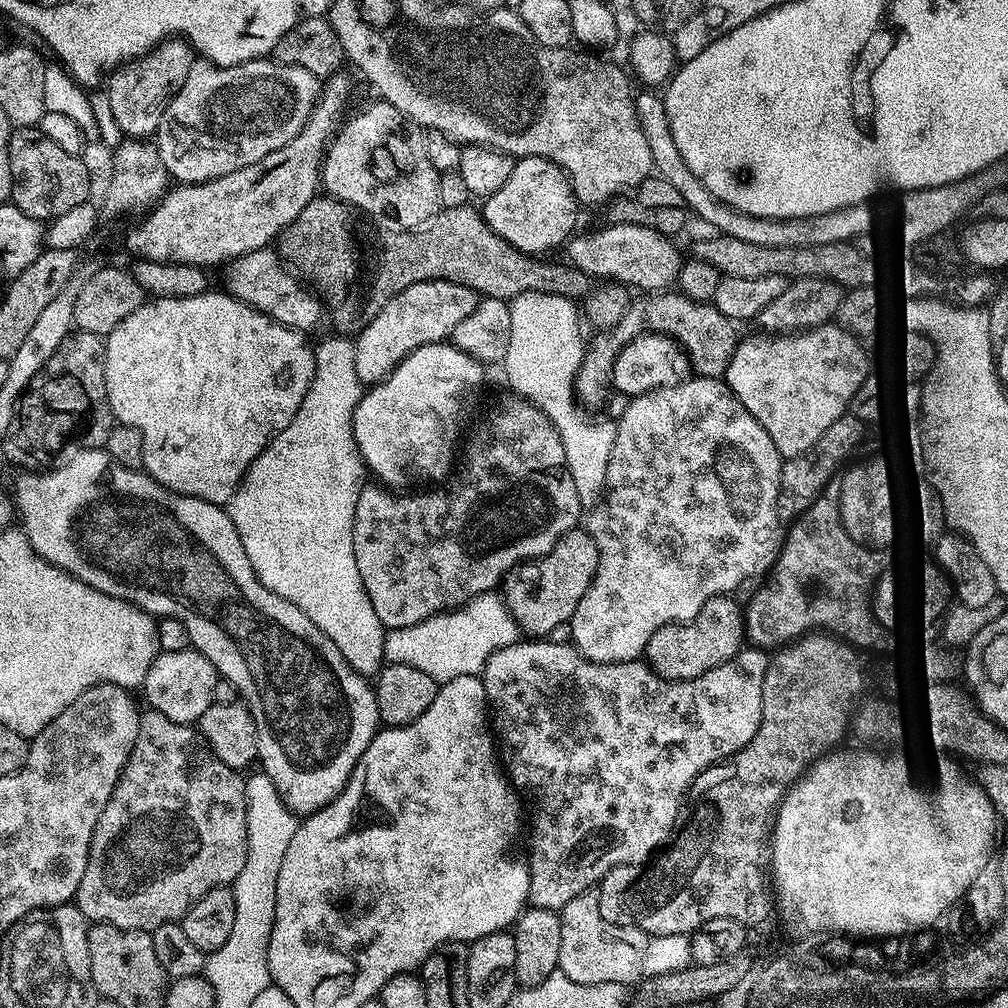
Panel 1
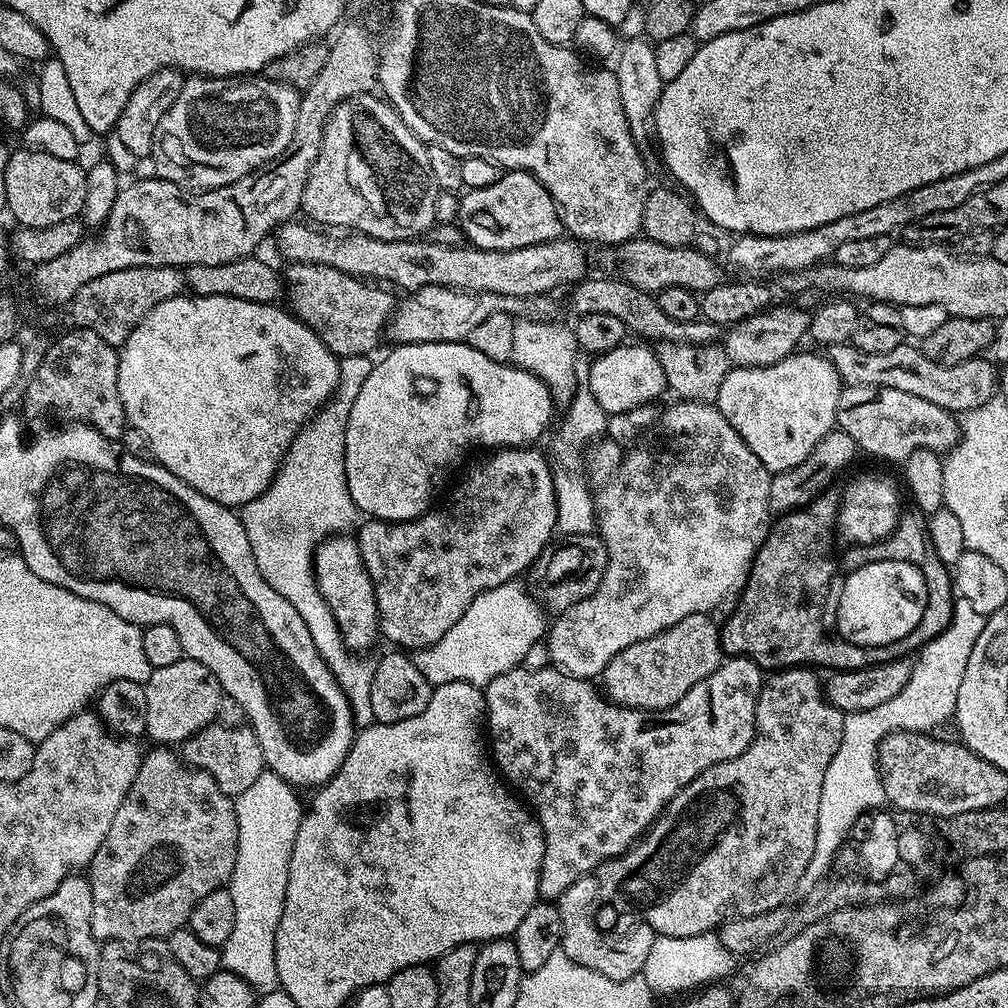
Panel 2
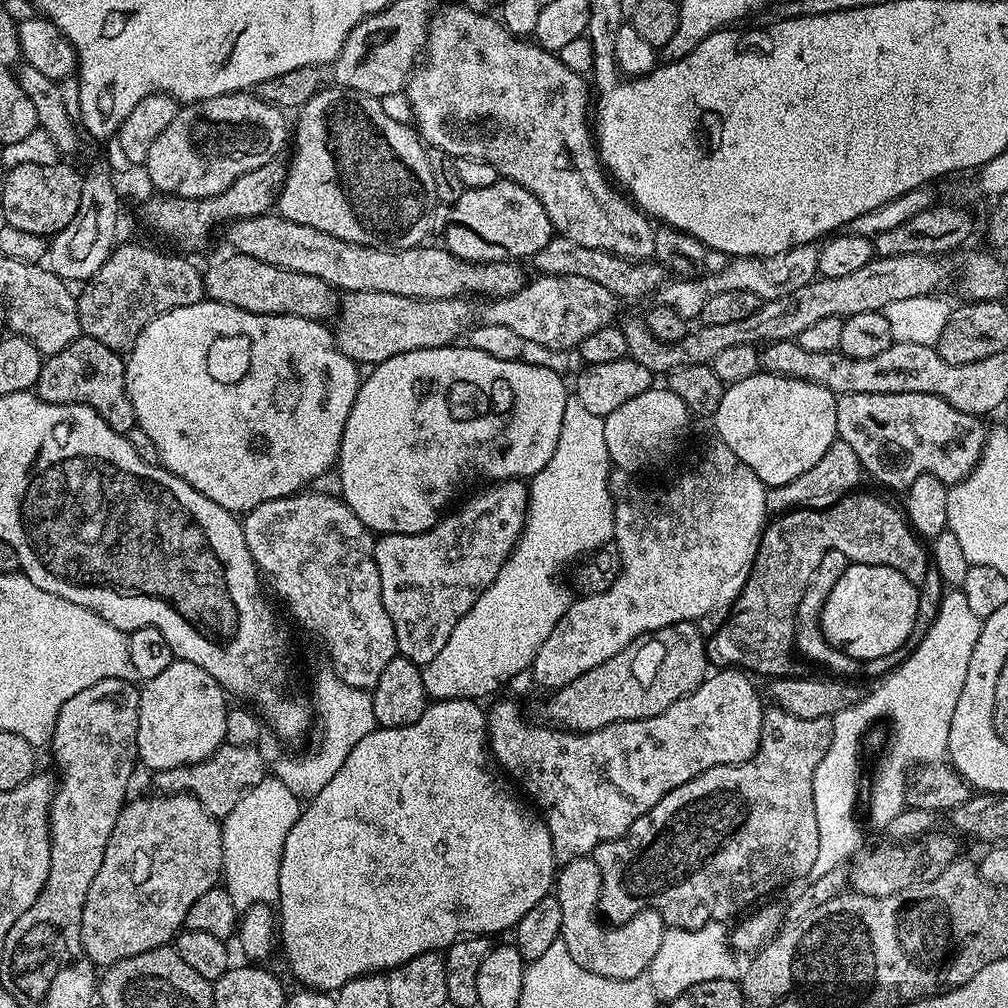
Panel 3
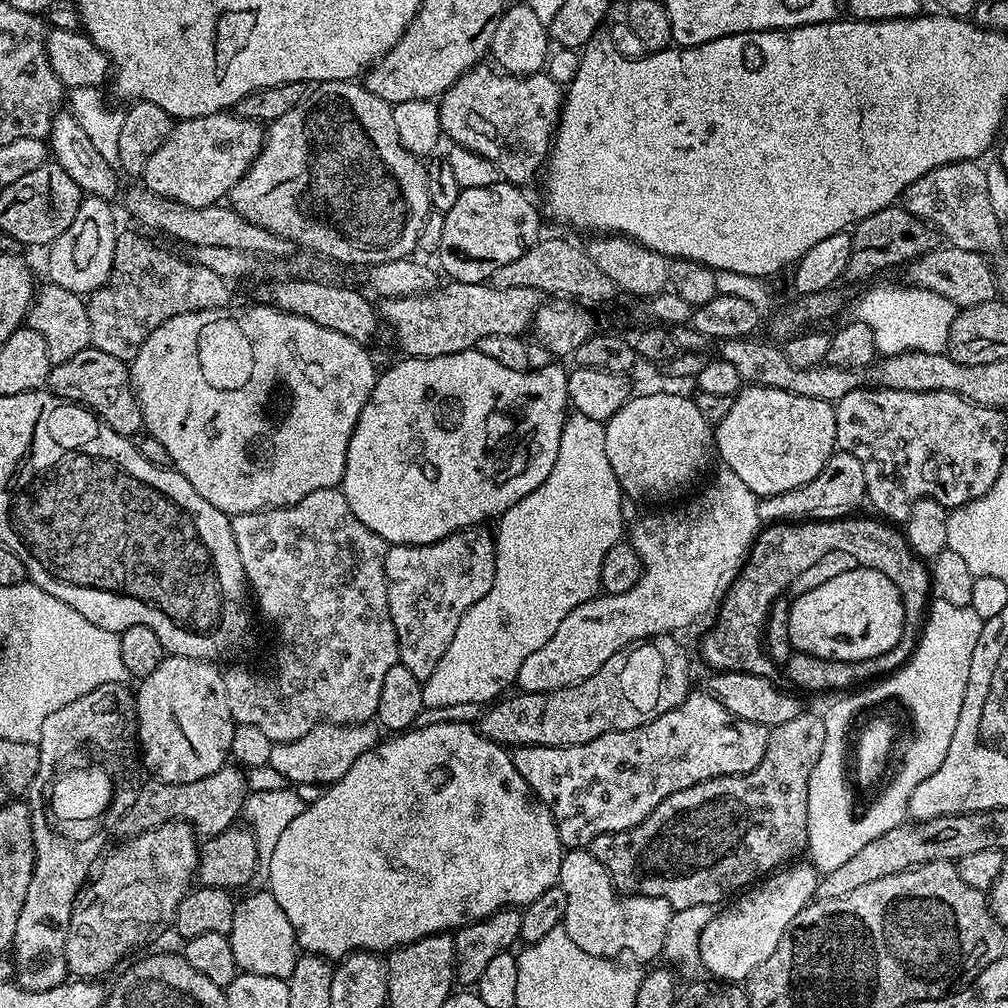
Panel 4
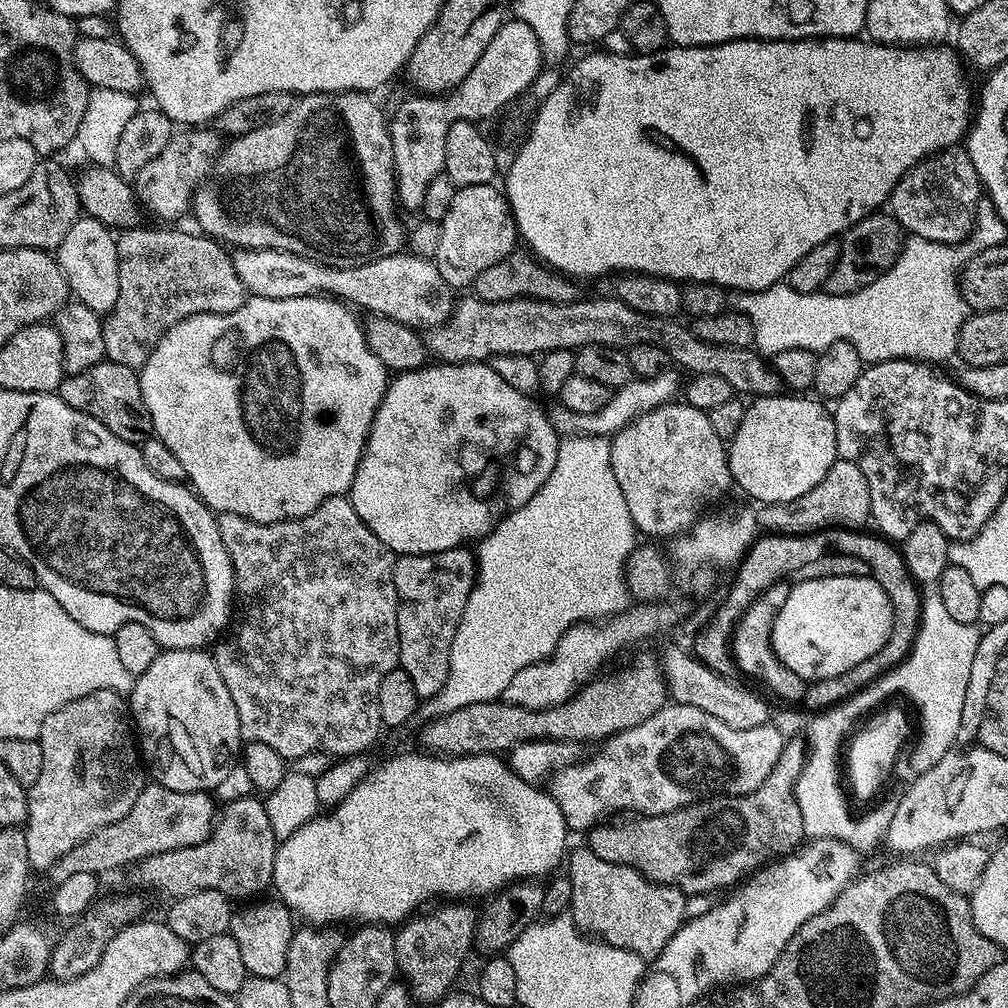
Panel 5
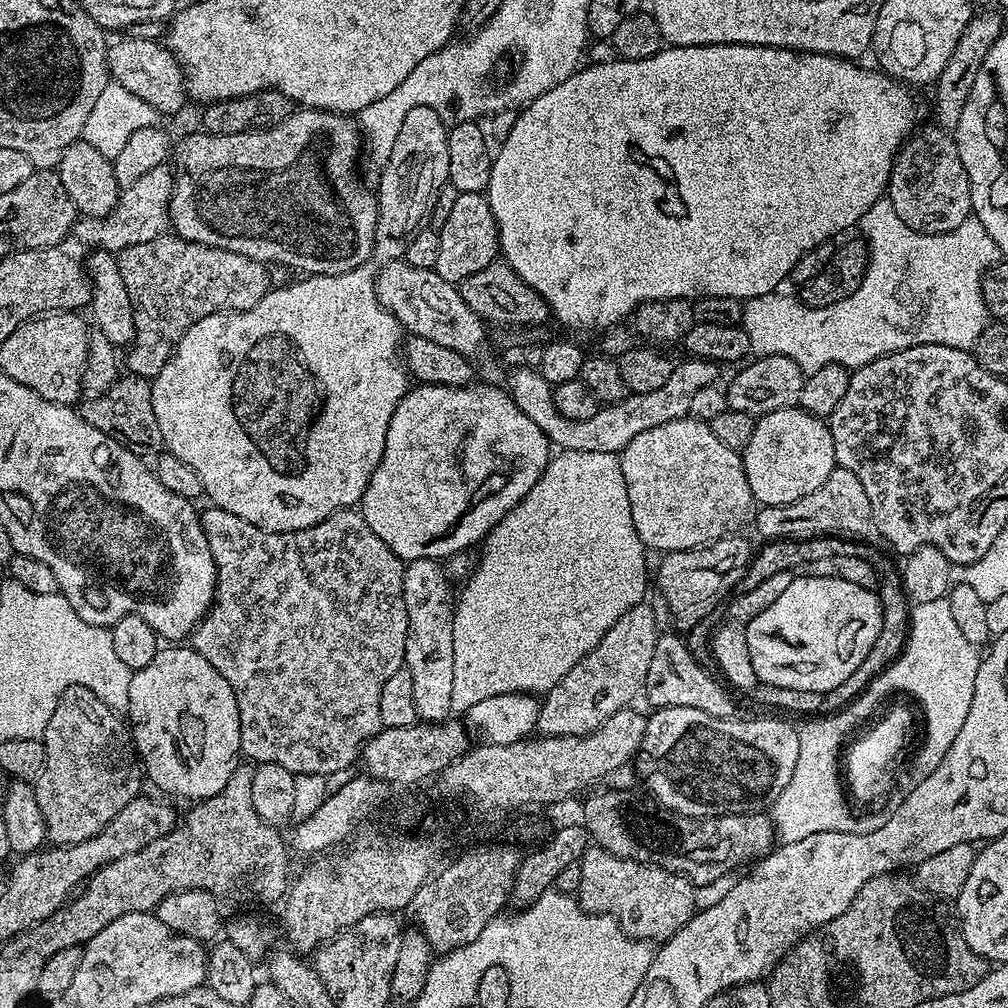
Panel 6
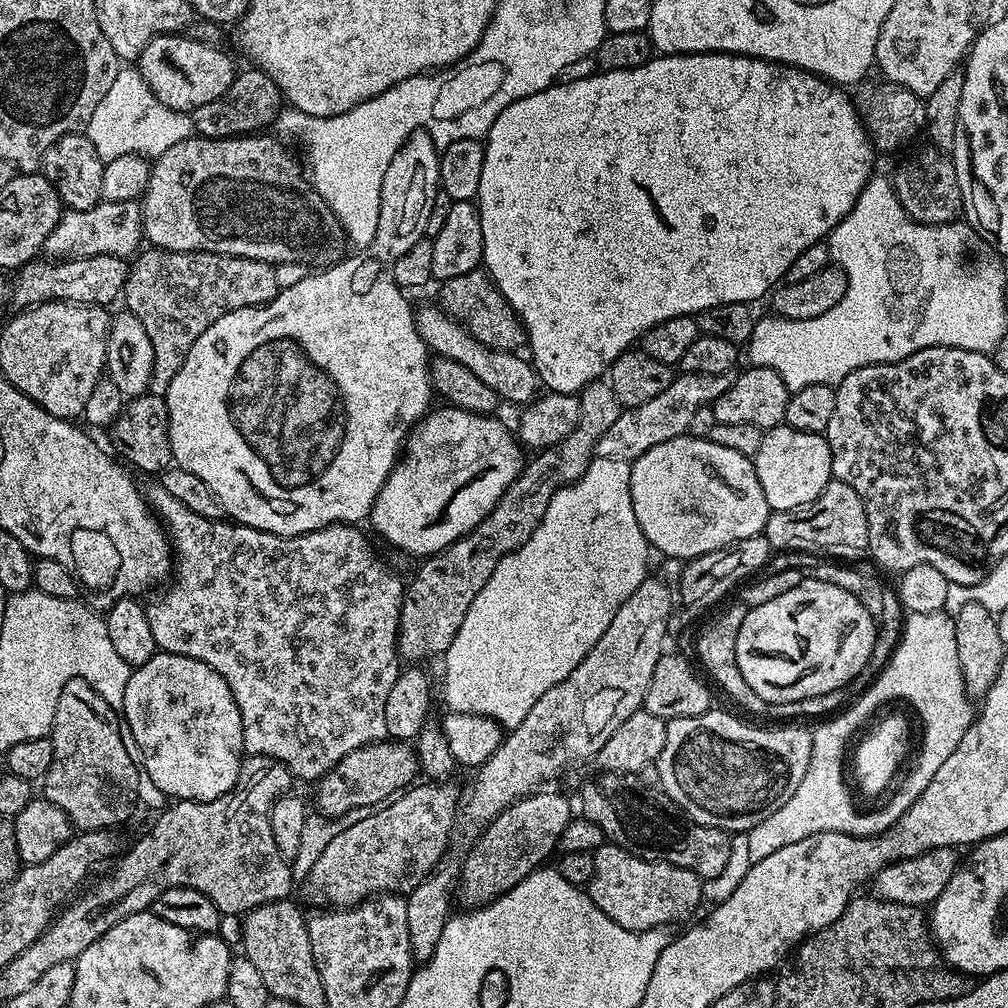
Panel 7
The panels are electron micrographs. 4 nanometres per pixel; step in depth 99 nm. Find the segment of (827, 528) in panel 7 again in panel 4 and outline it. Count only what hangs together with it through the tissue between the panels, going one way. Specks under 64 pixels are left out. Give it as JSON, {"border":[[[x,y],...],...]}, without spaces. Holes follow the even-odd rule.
{"border":[[[833,451],[832,456],[822,466],[822,470],[810,482],[798,486],[794,490],[786,490],[782,494],[774,494],[757,499],[758,518],[761,525],[778,524],[781,522],[808,522],[813,519],[815,512],[823,519],[847,517],[855,513],[856,507],[866,500],[866,474],[862,470],[862,462],[854,458],[854,454]]]}

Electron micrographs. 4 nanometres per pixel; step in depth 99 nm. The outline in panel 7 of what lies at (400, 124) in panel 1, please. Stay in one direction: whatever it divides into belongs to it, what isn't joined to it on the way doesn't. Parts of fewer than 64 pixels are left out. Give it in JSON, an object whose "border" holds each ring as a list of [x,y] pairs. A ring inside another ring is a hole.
{"border":[[[192,134],[159,153],[152,164],[150,182],[142,197],[144,240],[149,245],[171,252],[217,252],[254,258],[273,266],[331,266],[345,259],[344,225],[311,183],[299,184],[296,181],[300,168],[287,148],[289,145],[275,135],[268,135],[272,134],[227,138]]]}

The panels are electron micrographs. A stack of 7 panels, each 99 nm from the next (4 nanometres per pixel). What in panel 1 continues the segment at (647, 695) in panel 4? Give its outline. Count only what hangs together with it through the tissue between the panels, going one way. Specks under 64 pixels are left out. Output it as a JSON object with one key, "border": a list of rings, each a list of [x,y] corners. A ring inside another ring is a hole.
{"border":[[[727,595],[710,598],[694,614],[694,618],[683,620],[681,624],[662,626],[650,638],[643,655],[646,664],[660,679],[667,682],[689,680],[706,674],[706,670],[714,670],[714,666],[722,666],[730,658],[734,658],[745,643],[744,618],[741,605],[736,605]]]}

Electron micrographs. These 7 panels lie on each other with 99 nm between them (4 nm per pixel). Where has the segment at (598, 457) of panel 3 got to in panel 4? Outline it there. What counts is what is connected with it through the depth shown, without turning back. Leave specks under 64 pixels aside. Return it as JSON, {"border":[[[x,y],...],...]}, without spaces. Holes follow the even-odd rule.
{"border":[[[573,411],[564,421],[558,458],[554,458],[554,470],[546,474],[546,482],[499,517],[500,526],[494,530],[494,586],[490,586],[486,598],[466,610],[462,622],[458,622],[458,630],[454,630],[454,638],[450,638],[450,646],[446,646],[446,654],[442,654],[442,662],[438,662],[434,674],[423,681],[425,709],[456,708],[459,704],[484,706],[503,697],[509,691],[507,688],[516,684],[522,662],[554,638],[554,630],[558,630],[562,618],[587,600],[593,600],[601,591],[602,562],[606,554],[610,554],[610,546],[621,543],[623,536],[620,535],[626,532],[624,504],[620,483],[614,478],[614,470],[610,470],[610,458],[606,458],[604,424]]]}

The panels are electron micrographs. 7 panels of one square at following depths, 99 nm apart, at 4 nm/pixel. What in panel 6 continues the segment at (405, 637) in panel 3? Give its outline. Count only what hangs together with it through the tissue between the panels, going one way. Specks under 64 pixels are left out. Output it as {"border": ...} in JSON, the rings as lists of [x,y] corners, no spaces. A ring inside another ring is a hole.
{"border":[[[409,560],[404,565],[402,594],[408,615],[404,667],[407,668],[410,678],[414,678],[414,710],[417,717],[426,724],[438,724],[441,720],[449,719],[454,712],[450,698],[450,693],[454,691],[454,622],[452,620],[456,617],[458,596],[455,591],[452,593],[451,582],[453,583],[441,561]]]}

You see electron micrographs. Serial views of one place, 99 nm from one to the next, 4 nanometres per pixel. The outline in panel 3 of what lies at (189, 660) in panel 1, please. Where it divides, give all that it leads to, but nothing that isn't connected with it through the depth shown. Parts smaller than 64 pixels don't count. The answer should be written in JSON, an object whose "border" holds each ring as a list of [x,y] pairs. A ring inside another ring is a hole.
{"border":[[[173,659],[170,666],[166,666],[166,670],[162,670],[162,674],[158,674],[158,678],[150,678],[143,681],[140,688],[140,709],[138,710],[138,738],[136,739],[136,755],[139,763],[144,764],[148,768],[152,768],[153,773],[168,772],[172,768],[186,768],[189,764],[197,764],[202,762],[206,757],[213,756],[220,748],[220,745],[225,743],[224,735],[226,734],[226,714],[228,713],[230,704],[226,699],[226,693],[221,688],[214,677],[206,674],[206,670],[202,670],[202,666],[194,666],[194,662],[186,662],[185,660]]]}

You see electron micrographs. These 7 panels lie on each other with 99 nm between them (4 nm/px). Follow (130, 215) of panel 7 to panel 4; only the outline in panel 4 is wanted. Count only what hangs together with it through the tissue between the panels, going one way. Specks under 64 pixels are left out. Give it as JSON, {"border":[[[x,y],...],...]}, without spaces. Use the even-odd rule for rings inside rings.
{"border":[[[232,110],[173,123],[166,142],[146,162],[143,187],[162,194],[162,198],[182,202],[182,206],[201,208],[221,203],[254,162],[264,146],[265,135],[265,129],[256,121],[237,116]]]}

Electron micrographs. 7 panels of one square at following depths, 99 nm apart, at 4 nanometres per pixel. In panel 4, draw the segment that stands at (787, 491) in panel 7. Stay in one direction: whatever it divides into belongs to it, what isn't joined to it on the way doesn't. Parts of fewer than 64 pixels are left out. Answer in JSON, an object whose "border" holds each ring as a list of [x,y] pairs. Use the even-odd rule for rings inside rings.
{"border":[[[757,384],[741,387],[736,393],[730,414],[714,428],[714,448],[724,459],[723,467],[734,473],[757,498],[782,494],[810,482],[822,470],[836,448],[836,409],[827,400],[802,398],[786,390],[763,388]]]}

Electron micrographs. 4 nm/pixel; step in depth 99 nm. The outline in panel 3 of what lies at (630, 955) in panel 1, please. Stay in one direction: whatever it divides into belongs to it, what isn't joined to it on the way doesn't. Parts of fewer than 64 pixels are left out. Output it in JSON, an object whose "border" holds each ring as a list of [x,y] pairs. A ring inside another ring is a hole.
{"border":[[[587,856],[567,861],[557,871],[554,895],[558,898],[558,906],[562,906],[560,939],[564,941],[566,950],[570,950],[570,958],[574,958],[578,966],[602,978],[615,980],[629,980],[647,973],[666,929],[664,920],[658,913],[647,908],[634,914],[634,918],[630,918],[625,924],[609,926],[602,922],[598,915],[600,871],[596,863]]]}

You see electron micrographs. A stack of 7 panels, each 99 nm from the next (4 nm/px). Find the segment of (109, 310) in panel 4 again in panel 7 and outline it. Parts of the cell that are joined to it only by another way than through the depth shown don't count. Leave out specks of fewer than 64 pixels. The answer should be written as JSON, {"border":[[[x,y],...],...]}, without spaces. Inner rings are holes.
{"border":[[[155,246],[145,247],[131,261],[122,300],[123,303],[128,303],[125,304],[127,311],[133,312],[138,322],[146,326],[146,334],[150,334],[150,346],[154,346],[151,395],[163,396],[170,386],[170,378],[178,374],[182,362],[186,362],[186,354],[190,354],[190,346],[194,346],[198,334],[202,334],[206,326],[218,322],[222,314],[230,314],[239,308],[258,308],[261,304],[268,304],[279,291],[276,268],[261,260],[217,252],[171,252]]]}

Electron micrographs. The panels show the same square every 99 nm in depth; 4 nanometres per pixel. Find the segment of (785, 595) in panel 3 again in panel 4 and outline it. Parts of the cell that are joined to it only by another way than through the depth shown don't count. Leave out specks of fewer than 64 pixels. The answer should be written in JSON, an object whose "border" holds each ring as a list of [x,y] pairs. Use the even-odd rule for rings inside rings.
{"border":[[[826,519],[816,523],[770,524],[757,535],[743,568],[718,605],[716,625],[705,634],[700,644],[705,662],[716,668],[712,670],[758,674],[758,678],[776,680],[776,664],[764,649],[764,623],[768,620],[768,611],[783,592],[787,593],[791,589],[794,578],[798,578],[802,570],[818,562],[818,558],[823,558],[830,550],[843,550],[844,544],[840,544],[840,540],[848,540],[848,536],[856,536],[856,558],[876,556],[876,564],[880,564],[880,572],[886,574],[886,578],[897,582],[908,580],[906,592],[909,597],[932,596],[929,565],[916,555],[899,527],[876,519],[873,524],[868,524],[866,538],[864,532],[860,532],[860,524],[830,524]]]}

